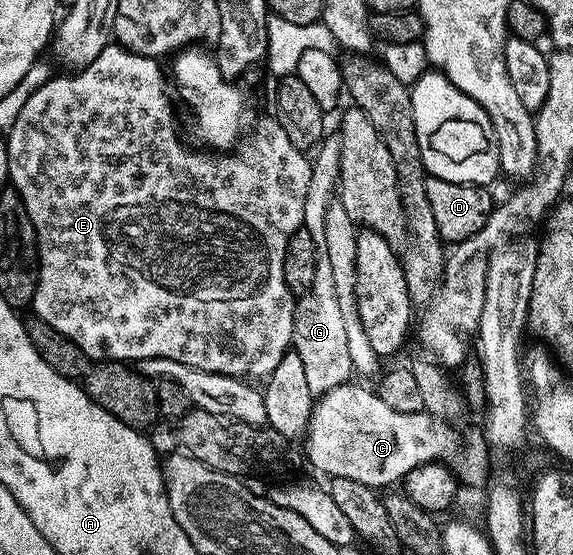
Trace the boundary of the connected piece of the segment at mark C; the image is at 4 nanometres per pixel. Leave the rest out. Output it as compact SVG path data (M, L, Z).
M358 381L341 383L328 393L317 398L313 411L310 412L310 423L306 426L304 436L304 455L318 471L323 471L326 477L335 479L351 479L360 481L360 485L368 485L375 489L383 489L389 483L405 480L412 469L425 463L445 463L455 475L459 484L470 487L487 486L492 475L490 467L491 448L488 446L485 434L481 430L474 431L466 440L462 440L453 431L451 424L445 419L435 419L432 415L417 411L416 413L400 413L388 405L376 390L369 391L361 387Z

